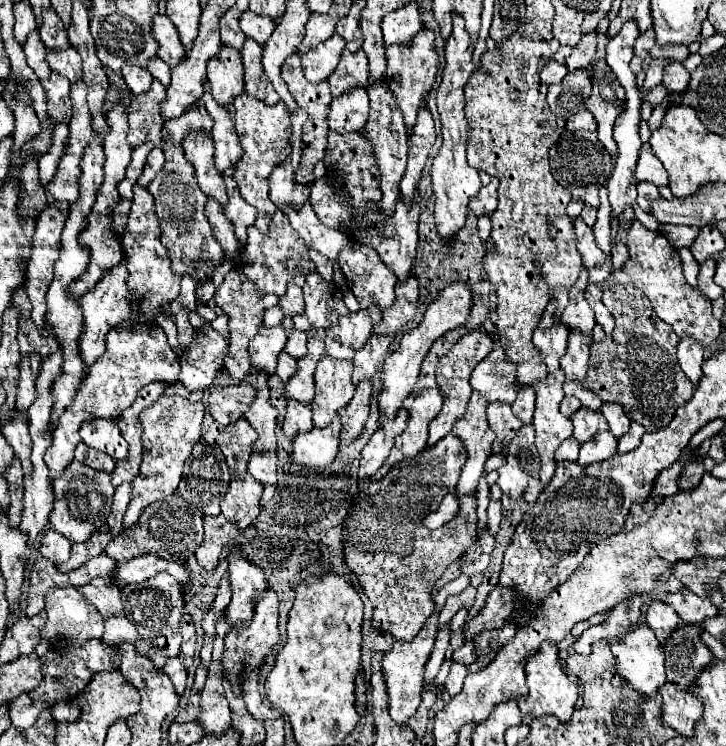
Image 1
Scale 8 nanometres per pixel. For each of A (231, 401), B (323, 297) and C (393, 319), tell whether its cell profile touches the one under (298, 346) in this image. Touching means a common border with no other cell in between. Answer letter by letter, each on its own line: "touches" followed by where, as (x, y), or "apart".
A: apart
B: touches (296, 327)
C: apart

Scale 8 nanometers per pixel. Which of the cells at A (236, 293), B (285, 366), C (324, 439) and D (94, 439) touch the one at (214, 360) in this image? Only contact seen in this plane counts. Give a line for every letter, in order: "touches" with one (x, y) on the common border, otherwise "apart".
A: touches (226, 354)
B: apart
C: apart
D: apart

